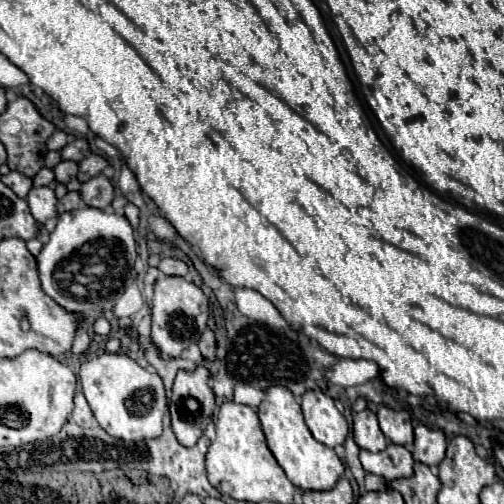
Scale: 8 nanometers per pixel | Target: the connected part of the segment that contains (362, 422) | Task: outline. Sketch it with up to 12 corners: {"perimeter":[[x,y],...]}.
{"perimeter":[[371,410],[353,416],[353,436],[359,448],[387,448],[377,416]]}

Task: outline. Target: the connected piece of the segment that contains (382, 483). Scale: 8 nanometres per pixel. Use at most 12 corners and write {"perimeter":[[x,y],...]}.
{"perimeter":[[365,474],[367,490],[385,490],[389,482],[377,474]]}

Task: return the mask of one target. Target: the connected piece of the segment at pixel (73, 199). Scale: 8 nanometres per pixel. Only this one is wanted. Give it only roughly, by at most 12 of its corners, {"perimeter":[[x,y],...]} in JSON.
{"perimeter":[[67,192],[59,200],[59,214],[81,208],[79,192]]}

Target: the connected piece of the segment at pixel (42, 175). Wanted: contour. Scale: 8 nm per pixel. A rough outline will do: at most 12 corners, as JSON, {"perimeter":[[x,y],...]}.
{"perimeter":[[51,168],[33,176],[33,186],[49,186],[55,176]]}

